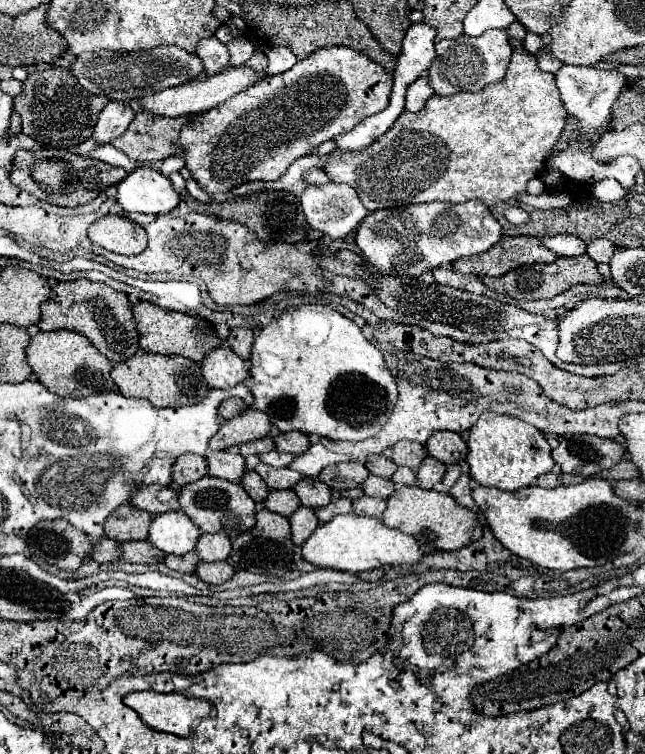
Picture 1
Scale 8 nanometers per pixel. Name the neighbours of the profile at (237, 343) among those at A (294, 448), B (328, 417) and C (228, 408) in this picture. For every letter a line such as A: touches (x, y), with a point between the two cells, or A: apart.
A: apart
B: touches (252, 345)
C: apart

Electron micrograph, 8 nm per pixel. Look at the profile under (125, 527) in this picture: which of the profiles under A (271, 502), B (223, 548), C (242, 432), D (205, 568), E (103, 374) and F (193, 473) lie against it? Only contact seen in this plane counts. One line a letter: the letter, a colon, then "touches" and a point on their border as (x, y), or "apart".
A: apart
B: apart
C: apart
D: apart
E: apart
F: apart

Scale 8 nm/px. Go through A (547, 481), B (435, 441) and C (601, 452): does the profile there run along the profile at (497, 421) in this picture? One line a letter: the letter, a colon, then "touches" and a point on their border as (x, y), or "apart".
A: touches (544, 473)
B: touches (467, 450)
C: touches (552, 458)

